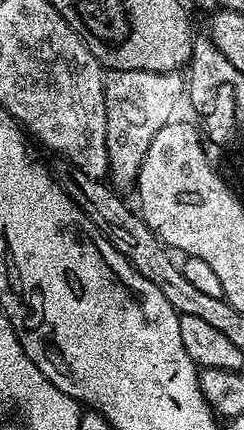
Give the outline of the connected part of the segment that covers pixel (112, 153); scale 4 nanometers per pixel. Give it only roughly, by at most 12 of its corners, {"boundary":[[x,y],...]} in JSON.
{"boundary":[[109,69],[107,171],[138,182],[161,127],[184,100],[185,77]]}

